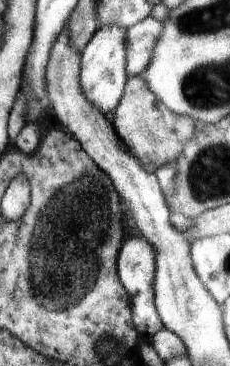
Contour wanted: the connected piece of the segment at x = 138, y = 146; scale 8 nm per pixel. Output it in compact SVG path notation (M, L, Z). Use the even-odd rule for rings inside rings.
M143 75L129 76L123 97L112 111L113 127L131 155L148 159L156 168L167 166L181 155L185 143L193 139L193 119L171 110L149 89Z

